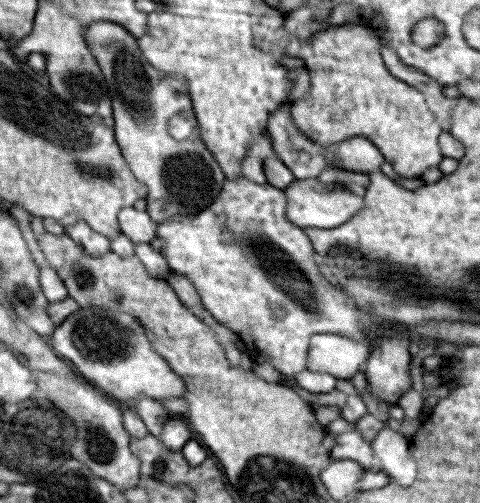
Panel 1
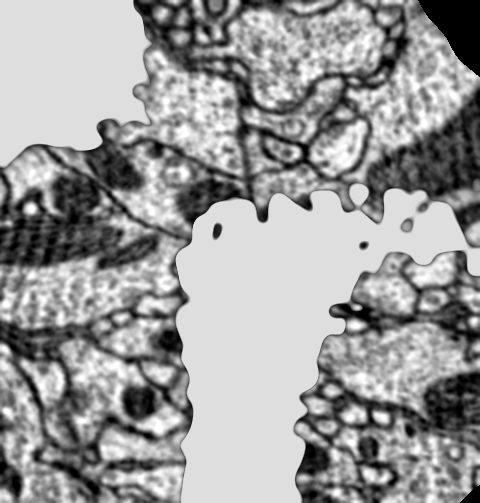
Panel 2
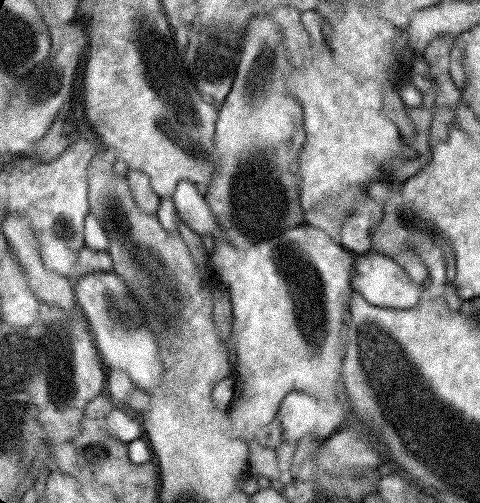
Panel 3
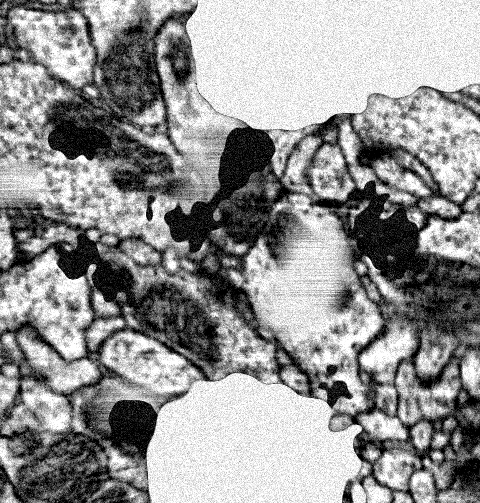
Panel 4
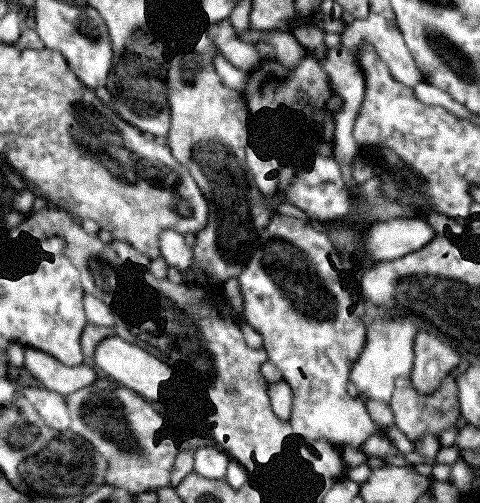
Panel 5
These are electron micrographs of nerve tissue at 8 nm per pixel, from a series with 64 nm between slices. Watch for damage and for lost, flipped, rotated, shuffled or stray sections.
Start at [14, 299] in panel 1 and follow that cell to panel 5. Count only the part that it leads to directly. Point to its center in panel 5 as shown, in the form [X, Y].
[39, 299]

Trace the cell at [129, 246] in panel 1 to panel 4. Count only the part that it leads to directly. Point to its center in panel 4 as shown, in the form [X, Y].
[170, 260]

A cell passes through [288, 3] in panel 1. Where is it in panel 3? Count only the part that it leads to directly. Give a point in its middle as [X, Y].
[424, 84]

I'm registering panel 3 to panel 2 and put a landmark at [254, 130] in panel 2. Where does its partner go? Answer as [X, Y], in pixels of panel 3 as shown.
[365, 203]

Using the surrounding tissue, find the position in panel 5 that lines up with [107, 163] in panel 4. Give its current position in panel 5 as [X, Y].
[107, 159]

